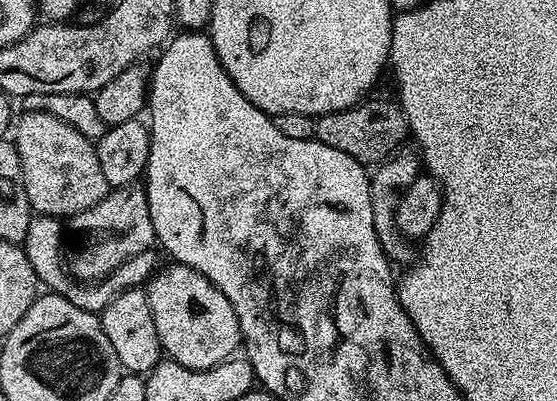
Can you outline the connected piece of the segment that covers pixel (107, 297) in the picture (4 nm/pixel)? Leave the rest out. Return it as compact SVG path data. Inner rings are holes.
M33 217L22 245L26 256L30 260L30 268L34 268L34 272L36 273L37 283L44 285L45 282L48 285L45 287L51 293L62 295L66 300L78 304L78 308L82 308L83 310L91 310L93 312L105 310L120 295L121 290L135 290L143 287L158 269L158 263L156 263L157 251L150 249L138 256L134 256L130 260L126 260L120 265L119 270L110 272L98 282L85 284L79 280L73 280L66 269L62 250L60 254L60 230L62 234L62 222L59 218Z

